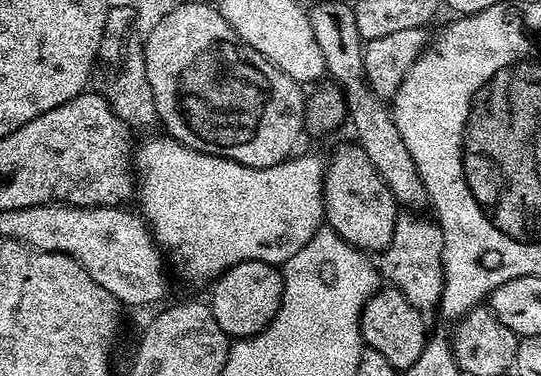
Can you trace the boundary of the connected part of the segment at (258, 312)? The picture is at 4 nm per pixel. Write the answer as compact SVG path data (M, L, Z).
M246 260L228 268L210 285L211 313L217 318L217 326L225 330L229 338L256 336L277 314L283 297L283 273L276 265L260 260Z

